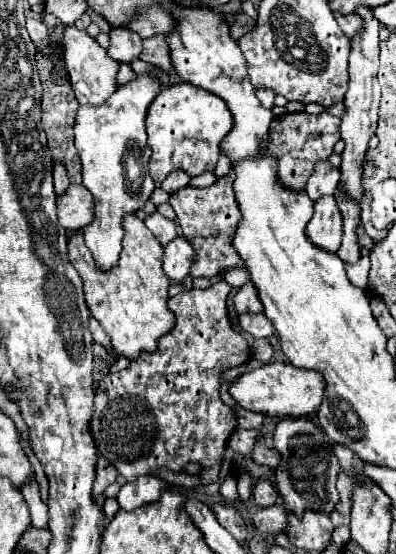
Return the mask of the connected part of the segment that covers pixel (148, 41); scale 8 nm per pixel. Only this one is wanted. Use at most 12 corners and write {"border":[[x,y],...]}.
{"border":[[166,36],[144,38],[140,60],[174,74]]}

